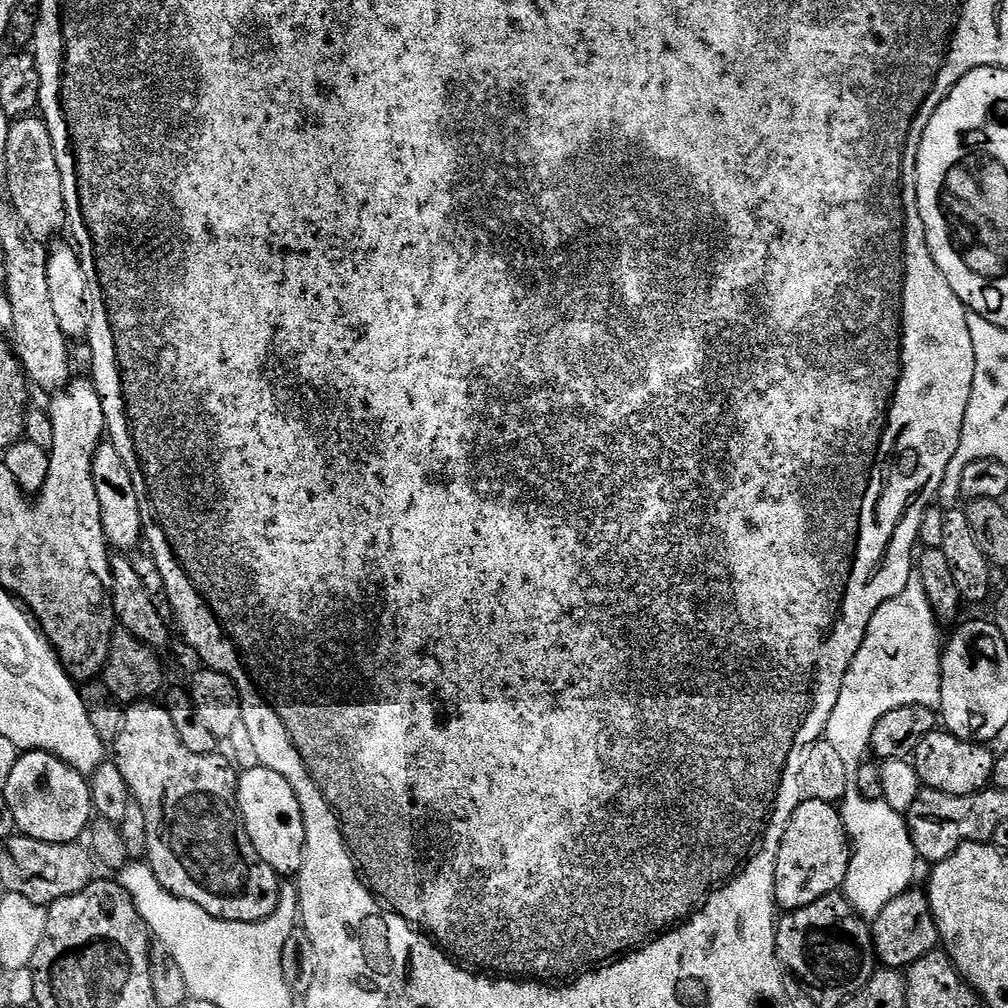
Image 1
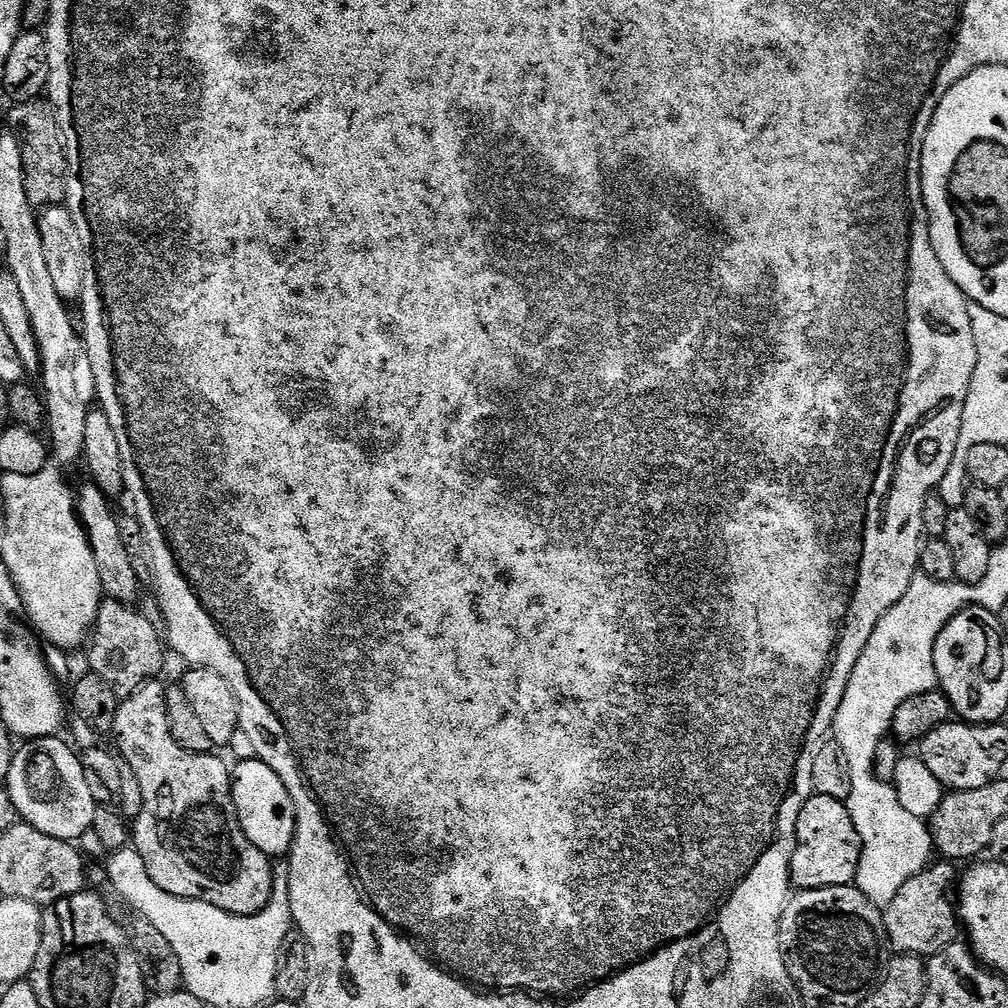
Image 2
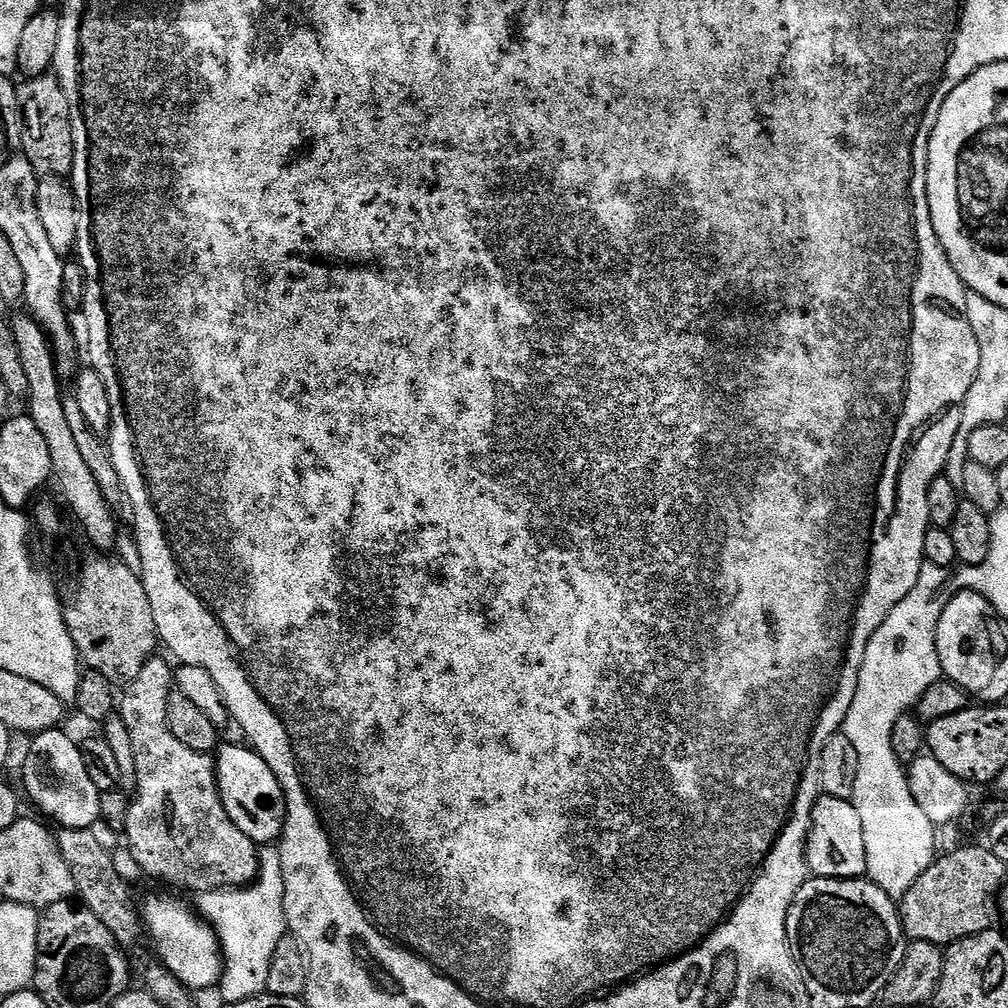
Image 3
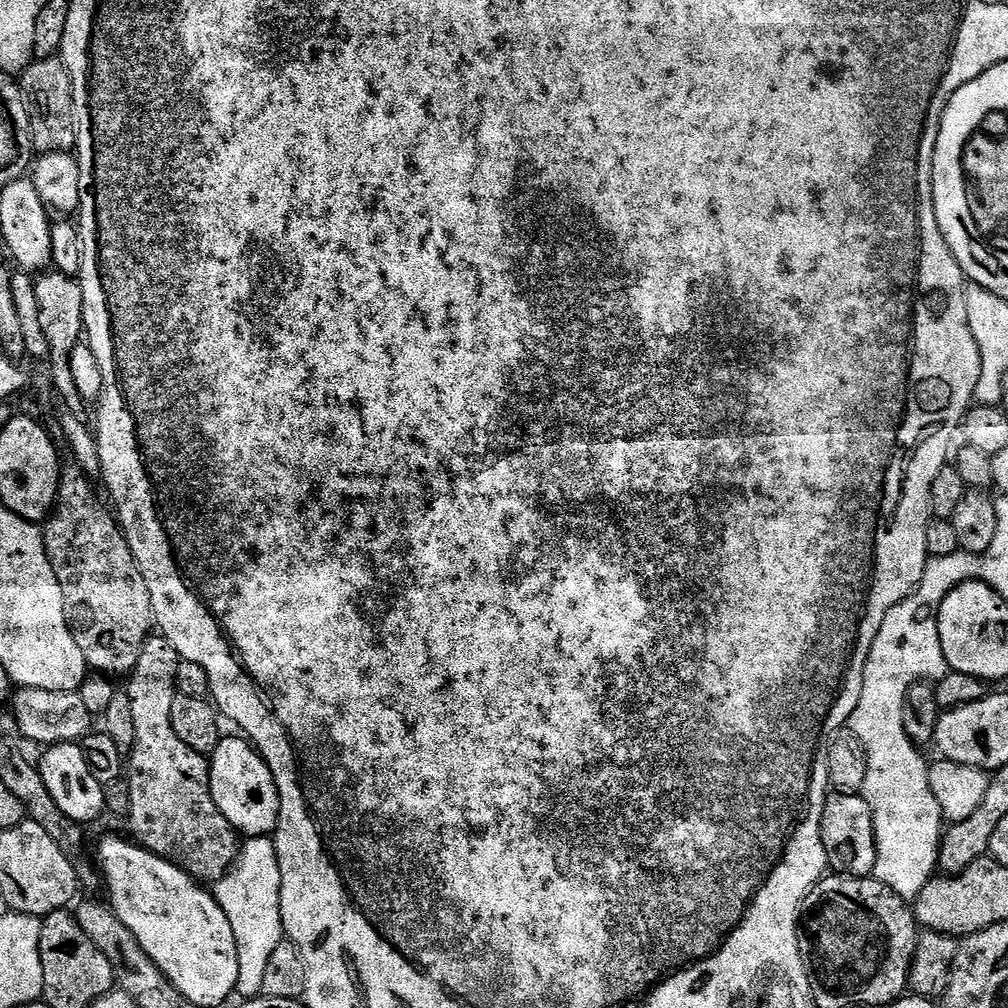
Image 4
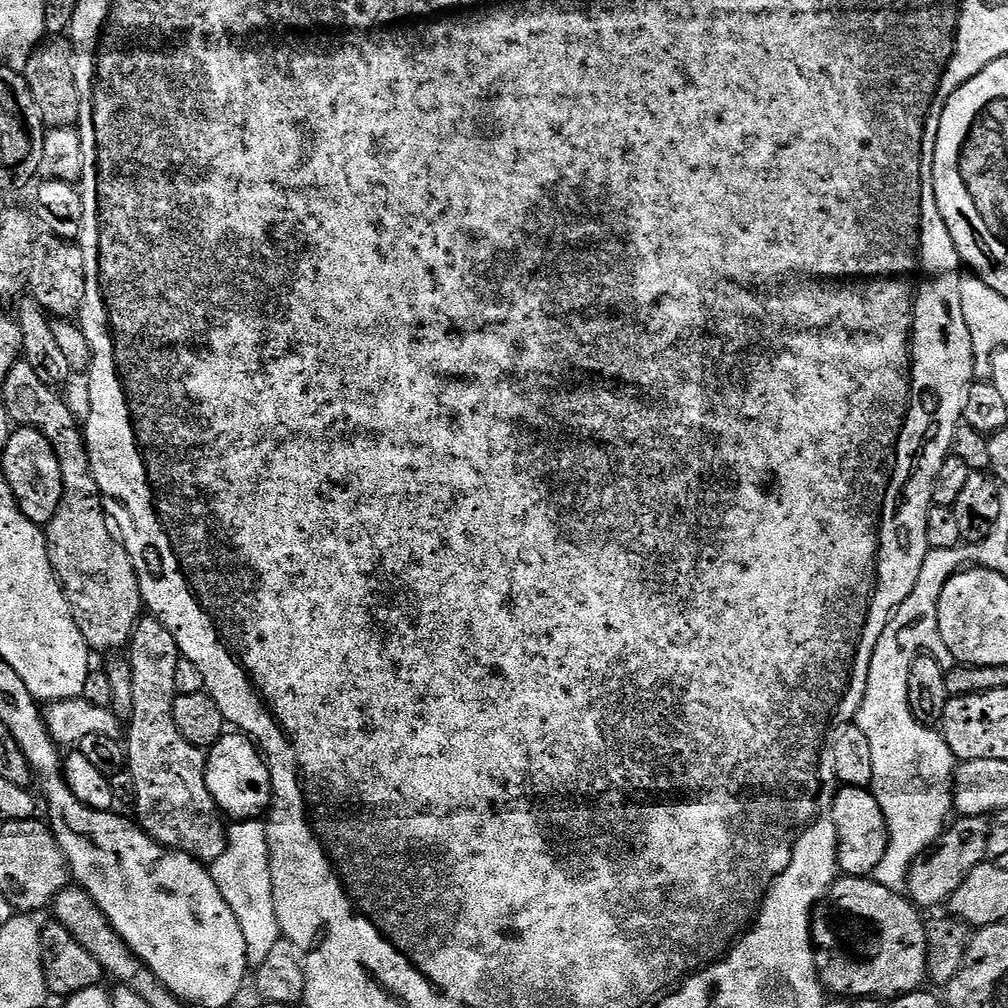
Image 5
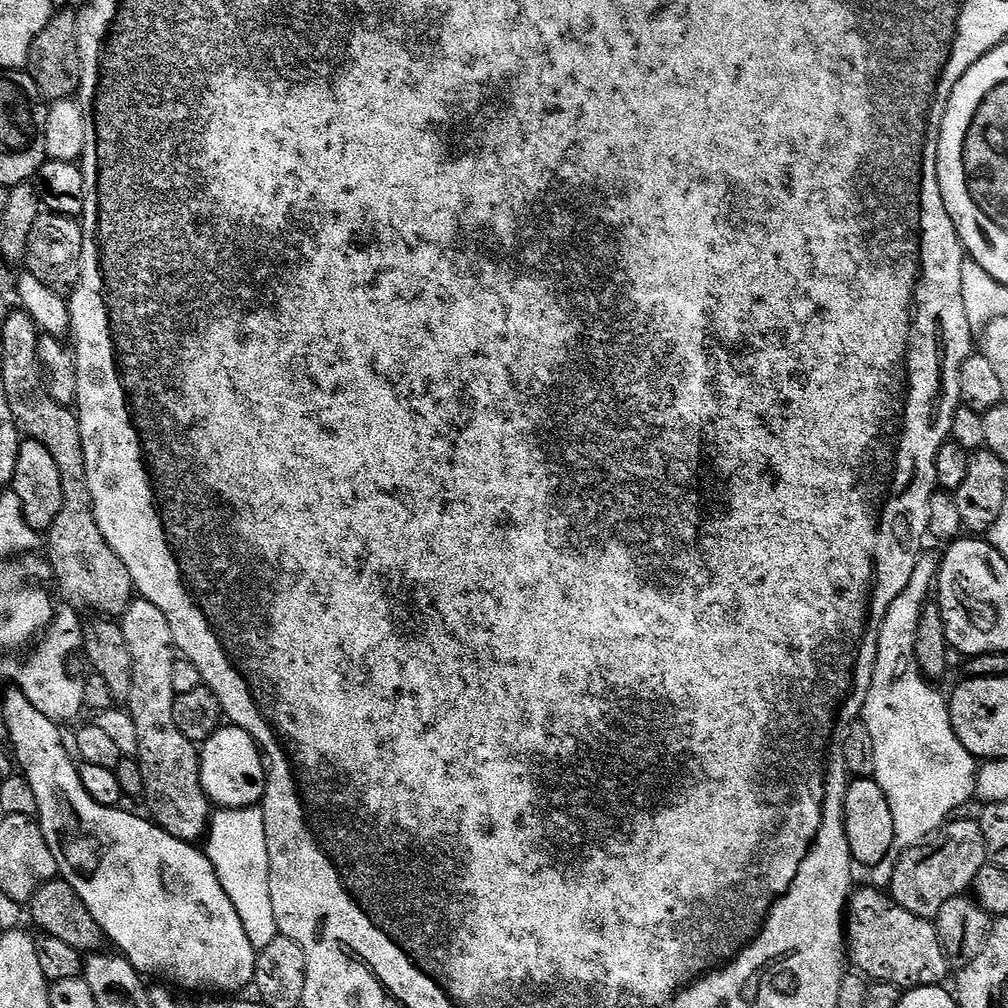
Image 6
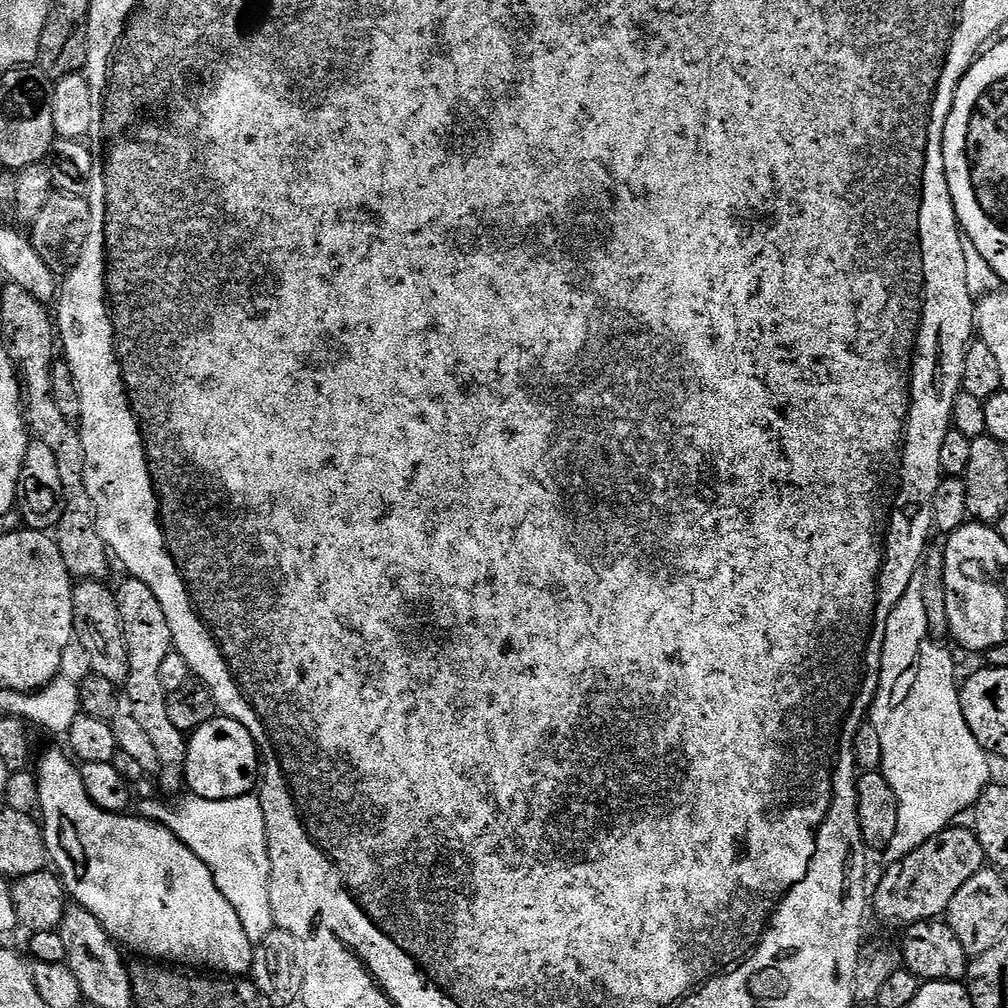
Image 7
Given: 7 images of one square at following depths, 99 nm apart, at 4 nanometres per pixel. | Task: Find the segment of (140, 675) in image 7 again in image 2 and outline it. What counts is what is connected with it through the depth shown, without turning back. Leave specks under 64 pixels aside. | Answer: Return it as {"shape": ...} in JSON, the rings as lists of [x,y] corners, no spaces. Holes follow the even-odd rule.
{"shape":[[[159,679],[150,680],[147,684],[142,685],[137,692],[123,697],[120,701],[118,718],[114,718],[114,726],[111,730],[111,735],[116,736],[115,751],[128,763],[130,770],[134,770],[134,778],[138,778],[138,786],[142,786],[142,814],[134,821],[135,850],[138,854],[142,854],[146,874],[150,874],[154,886],[166,890],[166,894],[174,894],[179,900],[206,902],[210,906],[218,906],[218,910],[226,910],[235,916],[258,914],[267,906],[272,897],[273,861],[265,852],[258,850],[258,846],[254,846],[254,842],[250,842],[250,838],[246,838],[246,834],[238,822],[238,814],[232,797],[232,774],[229,765],[224,765],[216,757],[219,755],[206,752],[194,754],[190,750],[182,750],[182,746],[178,746],[178,742],[174,742],[174,734],[170,734],[170,718],[166,718],[166,698],[164,697],[166,688],[165,685],[162,686],[160,683]]]}

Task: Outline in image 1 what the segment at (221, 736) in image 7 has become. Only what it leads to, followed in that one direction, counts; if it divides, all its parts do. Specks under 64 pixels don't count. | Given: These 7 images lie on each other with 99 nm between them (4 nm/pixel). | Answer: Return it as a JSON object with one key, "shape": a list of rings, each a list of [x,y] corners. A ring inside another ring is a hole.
{"shape":[[[263,766],[255,767],[239,773],[236,782],[236,807],[244,822],[246,834],[250,842],[254,842],[254,850],[258,850],[262,862],[273,868],[277,876],[288,878],[291,872],[292,875],[299,873],[306,842],[300,803],[290,782],[286,782],[282,774],[274,774],[274,770]]]}

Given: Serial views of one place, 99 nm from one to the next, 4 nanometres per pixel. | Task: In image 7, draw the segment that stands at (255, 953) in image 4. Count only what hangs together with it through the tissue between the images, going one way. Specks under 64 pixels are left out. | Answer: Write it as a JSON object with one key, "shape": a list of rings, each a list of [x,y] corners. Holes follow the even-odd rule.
{"shape":[[[189,795],[188,800],[181,802],[177,808],[163,808],[160,804],[148,800],[138,809],[145,820],[155,820],[157,824],[169,828],[180,841],[190,849],[210,870],[218,890],[234,906],[234,914],[238,914],[238,922],[242,922],[242,930],[246,930],[246,938],[253,942],[265,940],[274,931],[272,907],[270,906],[270,854],[266,838],[266,818],[262,814],[259,795],[239,796],[229,800],[203,800]]]}

